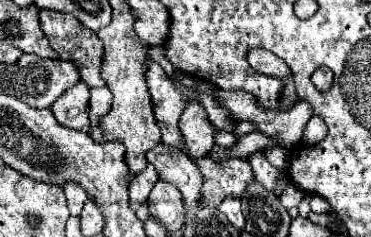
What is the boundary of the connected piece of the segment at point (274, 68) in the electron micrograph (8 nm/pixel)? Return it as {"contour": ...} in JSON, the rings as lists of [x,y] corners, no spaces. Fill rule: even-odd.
{"contour":[[[251,49],[249,55],[249,65],[265,75],[271,75],[271,77],[277,77],[277,79],[285,79],[285,87],[289,87],[289,101],[297,101],[295,99],[295,85],[291,81],[291,71],[289,67],[283,63],[283,59],[279,59],[277,55],[273,55],[271,51],[267,49]]]}

